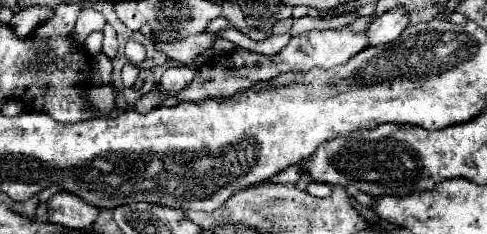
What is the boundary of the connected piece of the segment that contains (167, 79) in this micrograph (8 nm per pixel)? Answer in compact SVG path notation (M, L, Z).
M169 67L161 77L161 91L177 93L193 81L193 75L195 75L193 67Z

